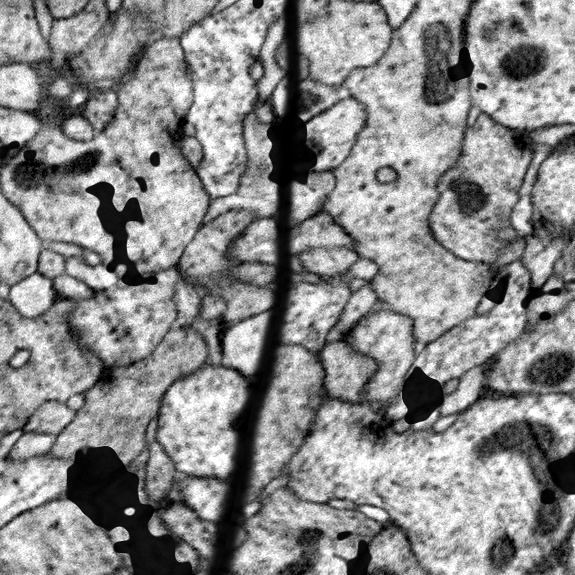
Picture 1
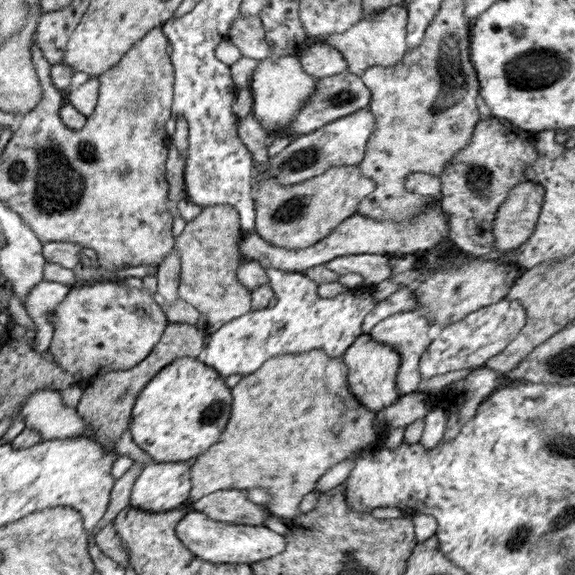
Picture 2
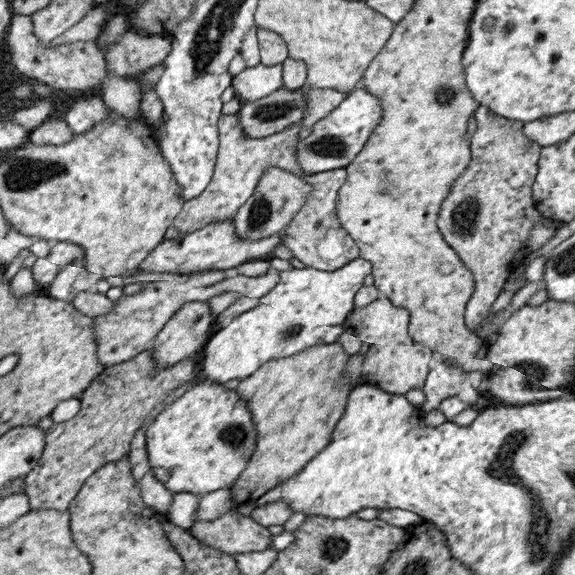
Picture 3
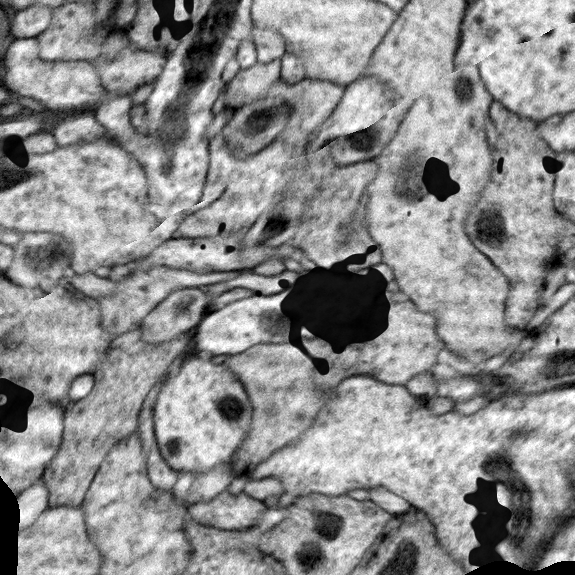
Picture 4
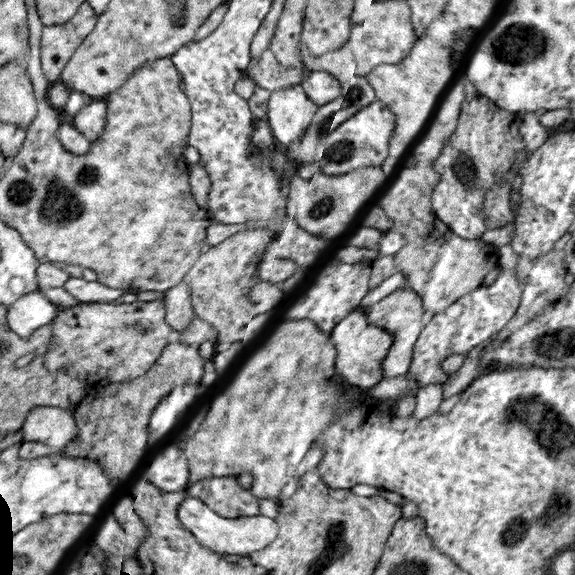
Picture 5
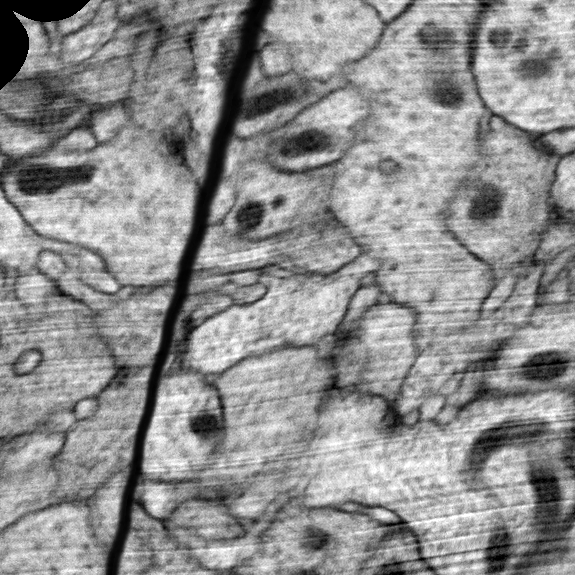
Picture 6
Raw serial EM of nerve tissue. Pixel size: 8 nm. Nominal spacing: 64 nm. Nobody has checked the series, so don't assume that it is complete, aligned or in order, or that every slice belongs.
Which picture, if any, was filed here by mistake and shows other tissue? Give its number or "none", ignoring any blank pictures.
none

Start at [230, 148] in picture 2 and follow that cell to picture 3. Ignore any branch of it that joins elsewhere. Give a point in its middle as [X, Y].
[196, 72]

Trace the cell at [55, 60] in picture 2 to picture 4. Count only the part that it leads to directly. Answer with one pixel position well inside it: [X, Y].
[73, 26]

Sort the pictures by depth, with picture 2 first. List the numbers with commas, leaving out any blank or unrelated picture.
2, 5, 1, 6, 3, 4

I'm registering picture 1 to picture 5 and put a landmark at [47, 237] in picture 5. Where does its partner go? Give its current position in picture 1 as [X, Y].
[51, 217]

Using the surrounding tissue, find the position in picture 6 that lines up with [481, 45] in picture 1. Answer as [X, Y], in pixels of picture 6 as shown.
[490, 48]

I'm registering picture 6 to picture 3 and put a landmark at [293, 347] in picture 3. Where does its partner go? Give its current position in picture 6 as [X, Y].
[262, 350]

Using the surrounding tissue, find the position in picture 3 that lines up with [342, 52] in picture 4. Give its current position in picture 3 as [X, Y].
[340, 62]

